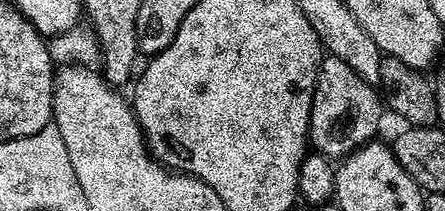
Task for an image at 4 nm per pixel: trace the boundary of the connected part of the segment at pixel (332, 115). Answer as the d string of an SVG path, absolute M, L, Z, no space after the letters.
M324 55L315 79L309 133L310 143L318 155L342 158L376 139L375 131L379 128L379 119L382 118L383 112L385 113L385 104L380 93L375 91L372 85L366 84L355 71L345 66L341 58Z

